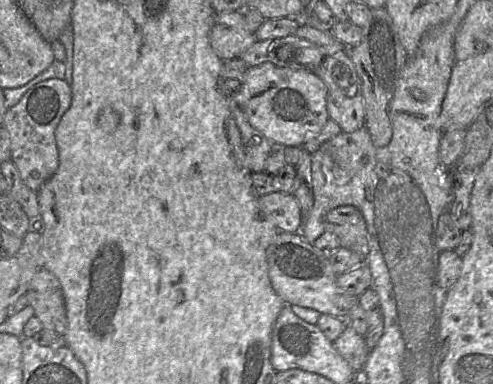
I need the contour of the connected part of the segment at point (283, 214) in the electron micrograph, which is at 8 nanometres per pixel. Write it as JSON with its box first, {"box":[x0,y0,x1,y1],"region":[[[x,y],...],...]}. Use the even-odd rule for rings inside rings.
{"box":[259,191,302,233],"region":[[[275,191],[259,197],[259,204],[278,231],[300,233],[302,213],[295,196]]]}

